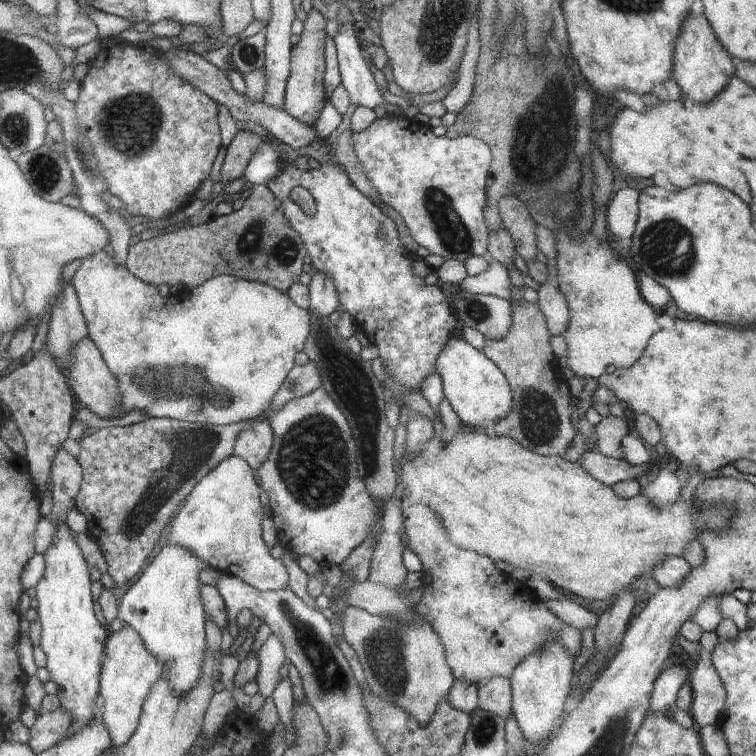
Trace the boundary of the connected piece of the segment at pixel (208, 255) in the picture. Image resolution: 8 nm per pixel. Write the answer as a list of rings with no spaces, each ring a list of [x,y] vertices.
[[[253,185],[249,191],[242,208],[226,216],[213,216],[204,224],[140,240],[128,250],[124,266],[142,282],[155,287],[168,284],[172,291],[177,290],[178,284],[184,284],[187,290],[196,288],[210,276],[220,274],[288,292],[302,274],[307,253],[302,236],[288,224],[282,202],[266,185]]]

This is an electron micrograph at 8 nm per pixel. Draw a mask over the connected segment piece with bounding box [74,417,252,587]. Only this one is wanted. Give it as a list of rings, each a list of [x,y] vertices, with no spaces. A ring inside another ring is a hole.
[[[150,417],[129,426],[100,428],[79,442],[81,451],[76,459],[84,474],[74,508],[86,516],[89,535],[95,539],[97,548],[101,549],[107,572],[114,579],[116,587],[124,586],[140,572],[146,558],[158,544],[164,526],[179,513],[182,502],[187,500],[186,496],[190,496],[195,486],[220,462],[234,457],[238,434],[250,426],[252,421],[208,425],[168,417]]]

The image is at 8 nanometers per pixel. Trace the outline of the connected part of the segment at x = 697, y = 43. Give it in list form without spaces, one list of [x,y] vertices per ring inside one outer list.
[[[701,10],[697,14],[692,14],[692,22],[688,22],[688,34],[680,38],[680,50],[676,50],[676,74],[672,74],[682,94],[696,106],[708,104],[726,88],[728,80],[734,74],[734,67],[734,61],[730,60],[723,44],[716,38],[706,16]]]

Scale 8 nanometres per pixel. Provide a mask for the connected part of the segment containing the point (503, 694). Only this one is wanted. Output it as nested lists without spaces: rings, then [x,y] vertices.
[[[496,676],[479,685],[477,708],[508,720],[512,714],[511,682],[504,676]]]

